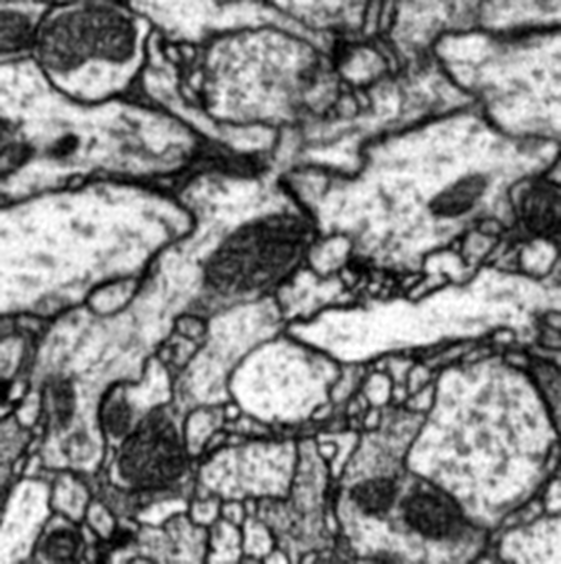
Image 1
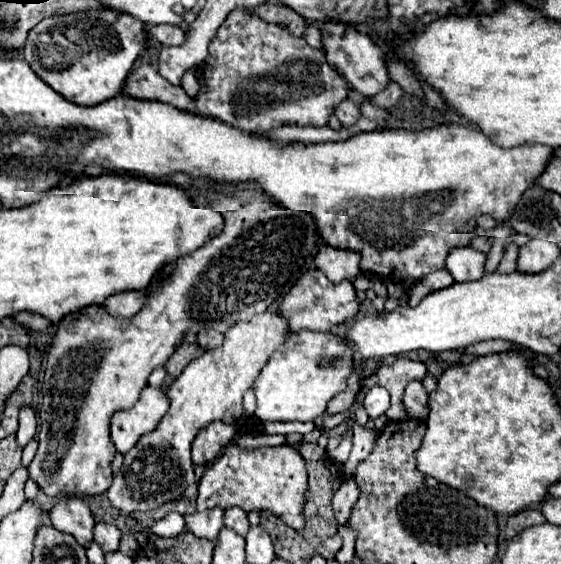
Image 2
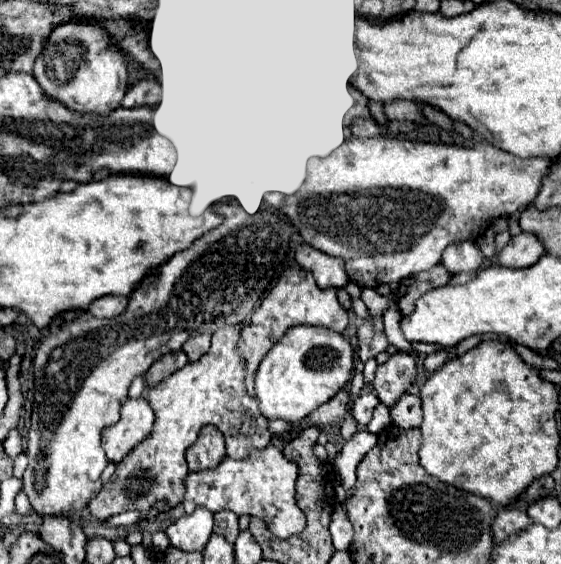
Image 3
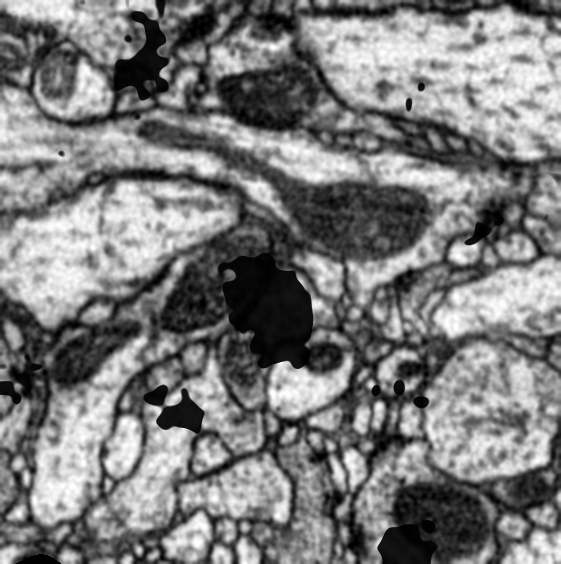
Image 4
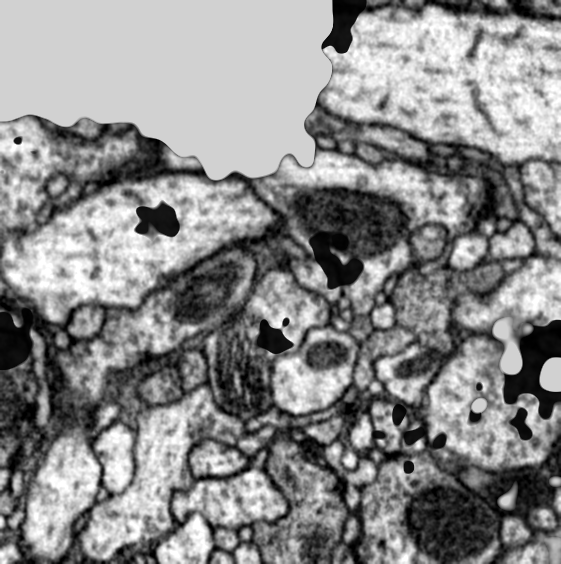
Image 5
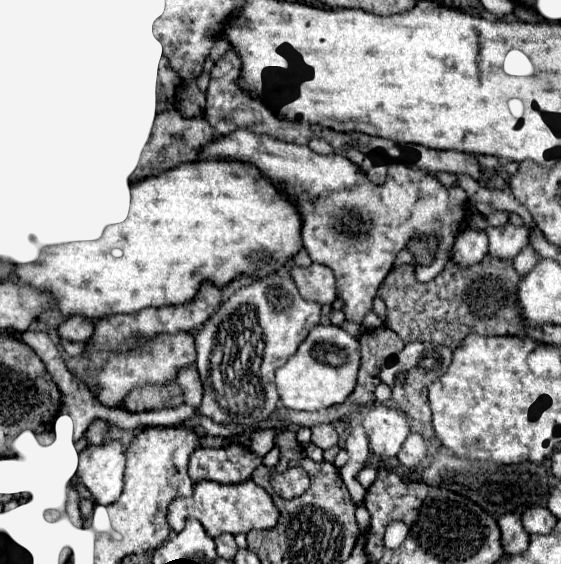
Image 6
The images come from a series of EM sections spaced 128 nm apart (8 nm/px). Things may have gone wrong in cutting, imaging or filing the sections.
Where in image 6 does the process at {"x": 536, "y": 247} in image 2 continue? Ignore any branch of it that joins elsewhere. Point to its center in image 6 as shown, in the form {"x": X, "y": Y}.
{"x": 505, "y": 243}

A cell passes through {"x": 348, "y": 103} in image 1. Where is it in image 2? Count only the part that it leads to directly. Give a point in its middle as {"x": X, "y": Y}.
{"x": 348, "y": 114}

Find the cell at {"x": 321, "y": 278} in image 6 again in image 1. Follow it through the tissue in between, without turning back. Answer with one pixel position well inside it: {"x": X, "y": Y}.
{"x": 327, "y": 256}

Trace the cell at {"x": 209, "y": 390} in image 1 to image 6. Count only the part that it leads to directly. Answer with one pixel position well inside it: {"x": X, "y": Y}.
{"x": 156, "y": 462}

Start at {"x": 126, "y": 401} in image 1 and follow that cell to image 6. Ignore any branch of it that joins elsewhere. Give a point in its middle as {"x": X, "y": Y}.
{"x": 100, "y": 469}

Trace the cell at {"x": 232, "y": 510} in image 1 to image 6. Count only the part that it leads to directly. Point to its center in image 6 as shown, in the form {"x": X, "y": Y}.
{"x": 227, "y": 549}

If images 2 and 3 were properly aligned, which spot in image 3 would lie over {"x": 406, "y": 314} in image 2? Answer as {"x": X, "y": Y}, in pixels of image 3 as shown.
{"x": 395, "y": 313}

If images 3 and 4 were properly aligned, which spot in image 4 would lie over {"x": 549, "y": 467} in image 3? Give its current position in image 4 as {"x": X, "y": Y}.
{"x": 549, "y": 467}

